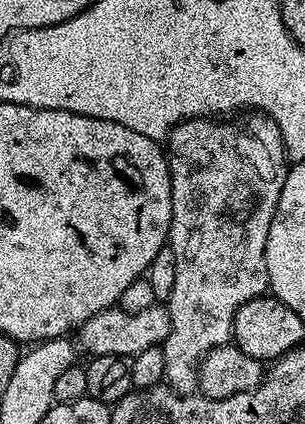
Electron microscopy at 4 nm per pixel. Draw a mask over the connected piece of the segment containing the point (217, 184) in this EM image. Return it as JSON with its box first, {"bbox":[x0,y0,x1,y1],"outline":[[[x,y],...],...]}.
{"bbox":[161,113,289,395],"outline":[[[251,113],[244,123],[227,123],[231,121],[220,121],[215,117],[204,117],[201,119],[185,119],[173,128],[165,140],[165,154],[167,157],[167,168],[171,171],[171,200],[173,201],[173,213],[171,214],[171,228],[167,234],[169,246],[173,257],[177,261],[177,278],[173,281],[173,289],[165,301],[165,306],[171,318],[171,335],[161,345],[165,357],[165,373],[163,378],[166,386],[172,387],[181,395],[190,395],[199,386],[199,360],[203,359],[218,347],[230,344],[233,336],[233,321],[237,309],[245,305],[245,301],[257,299],[268,290],[267,262],[265,261],[265,245],[269,237],[269,225],[273,221],[273,213],[277,209],[277,201],[281,197],[281,189],[287,180],[289,160],[287,150],[283,147],[283,138],[277,129],[277,125],[268,115],[262,113]]]}

